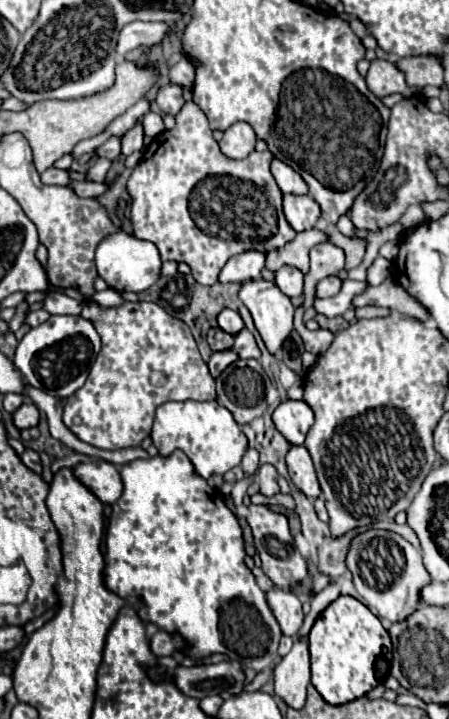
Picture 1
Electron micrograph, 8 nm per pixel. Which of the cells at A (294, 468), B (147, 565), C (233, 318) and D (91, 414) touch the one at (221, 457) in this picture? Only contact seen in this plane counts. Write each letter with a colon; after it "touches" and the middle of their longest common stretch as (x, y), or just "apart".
A: apart
B: touches (187, 458)
C: apart
D: touches (176, 401)

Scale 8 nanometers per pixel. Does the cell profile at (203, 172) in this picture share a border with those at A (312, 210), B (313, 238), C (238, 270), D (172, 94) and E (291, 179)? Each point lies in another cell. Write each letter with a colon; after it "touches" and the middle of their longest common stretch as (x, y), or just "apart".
A: touches (285, 217)
B: touches (283, 245)
C: touches (238, 254)
D: touches (180, 110)
E: touches (274, 178)

